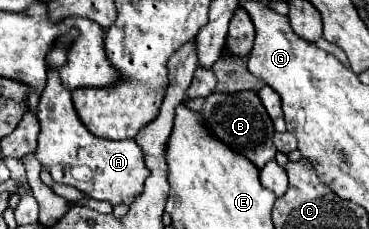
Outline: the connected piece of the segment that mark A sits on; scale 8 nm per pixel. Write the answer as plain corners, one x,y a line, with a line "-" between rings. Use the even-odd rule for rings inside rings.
71,28
65,36
57,40
57,44
47,54
47,86
39,98
37,118
41,122
39,146
35,150
37,160
45,170
51,172
53,180
59,184
69,184
85,192
95,200
107,200
113,206
117,204
131,204
133,198
143,190
143,182
149,176
149,170
143,162
143,152
135,140
109,140
91,134
85,124
79,120
71,90
61,84
59,68
67,64
69,48
73,40
79,36
77,28
-
85,168
85,176
77,176
77,170

